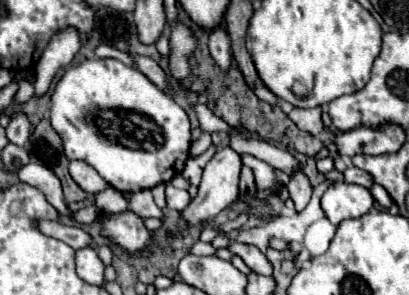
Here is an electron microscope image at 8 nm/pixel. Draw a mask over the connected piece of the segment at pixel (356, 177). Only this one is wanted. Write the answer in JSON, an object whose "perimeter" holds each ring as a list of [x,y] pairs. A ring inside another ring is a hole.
{"perimeter":[[[348,166],[348,168],[344,170],[344,180],[350,182],[350,184],[360,184],[360,186],[364,186],[364,188],[370,188],[370,186],[374,184],[372,176],[368,176],[368,172],[364,172],[364,170],[356,168],[356,166]]]}

